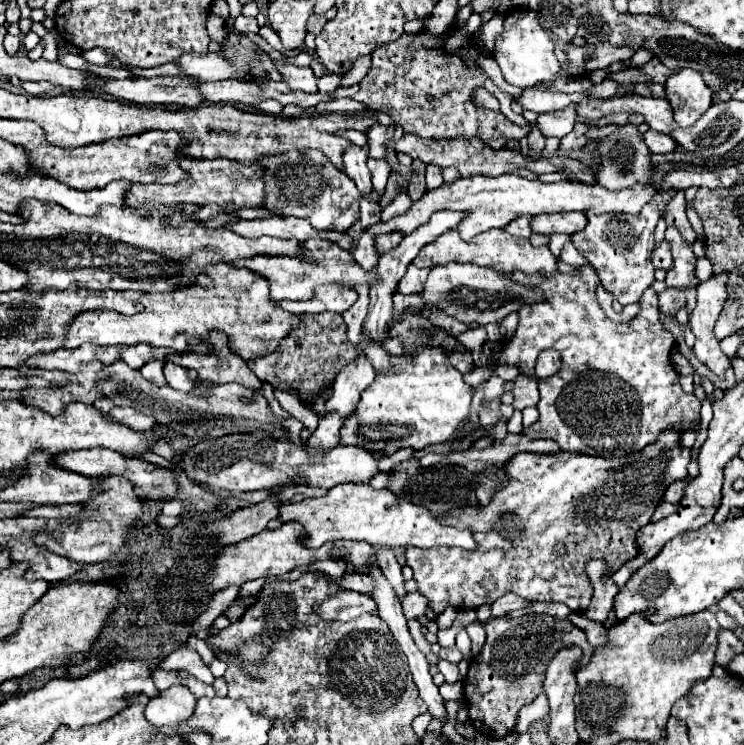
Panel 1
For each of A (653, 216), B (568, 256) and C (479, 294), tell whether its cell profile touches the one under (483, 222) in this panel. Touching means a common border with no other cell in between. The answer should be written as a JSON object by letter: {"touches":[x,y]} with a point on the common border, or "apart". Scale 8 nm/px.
{"A":{"touches":[622,212]},"B":"apart","C":"apart"}

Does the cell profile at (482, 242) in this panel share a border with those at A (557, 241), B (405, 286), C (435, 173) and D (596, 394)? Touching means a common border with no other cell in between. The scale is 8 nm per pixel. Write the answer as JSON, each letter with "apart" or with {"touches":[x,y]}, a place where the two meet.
{"A":{"touches":[551,252]},"B":{"touches":[420,266]},"C":"apart","D":{"touches":[533,273]}}

